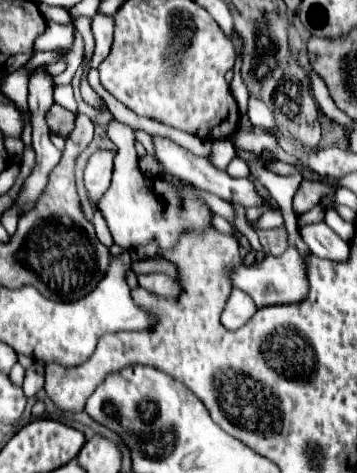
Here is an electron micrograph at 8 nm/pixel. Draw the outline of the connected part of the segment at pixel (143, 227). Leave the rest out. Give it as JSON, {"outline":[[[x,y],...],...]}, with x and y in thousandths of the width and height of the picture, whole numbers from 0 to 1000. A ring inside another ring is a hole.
{"outline":[[[314,254],[303,266],[303,288],[325,304],[331,321],[319,334],[319,368],[314,393],[275,427],[275,444],[291,452],[314,503],[347,529],[370,529],[375,516],[415,516],[420,507],[443,512],[437,541],[448,545],[459,533],[499,520],[499,507],[521,490],[577,490],[594,482],[599,448],[566,419],[549,419],[532,397],[487,393],[465,376],[415,376],[392,364],[381,342],[381,313],[370,292],[370,271],[353,262]],[[521,406],[521,410],[515,410]]]}

